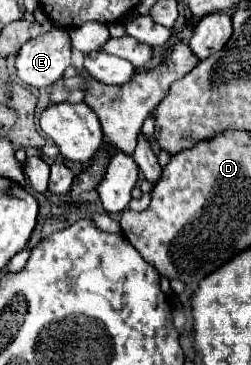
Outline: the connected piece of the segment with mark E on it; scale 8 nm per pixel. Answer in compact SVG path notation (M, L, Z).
M52 29L22 45L16 55L16 75L32 87L48 87L70 67L70 37L62 29Z

